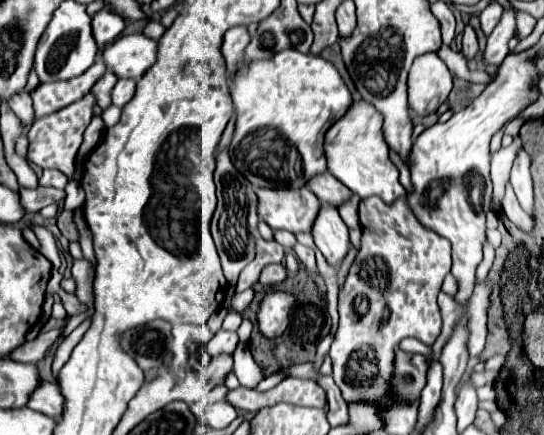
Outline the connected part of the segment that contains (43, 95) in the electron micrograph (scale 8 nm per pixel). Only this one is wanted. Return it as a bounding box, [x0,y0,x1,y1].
[32,59,106,119]

